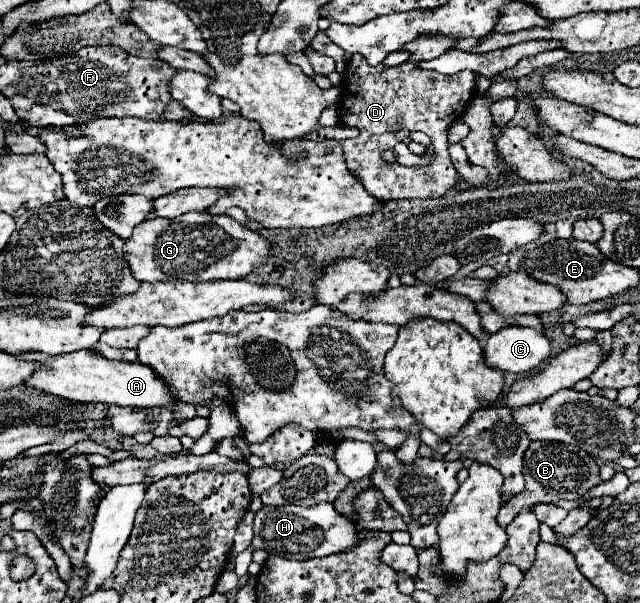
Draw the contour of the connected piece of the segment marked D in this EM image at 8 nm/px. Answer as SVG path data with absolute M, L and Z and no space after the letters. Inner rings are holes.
M447 35L415 37L401 47L401 51L409 53L409 59L397 67L385 67L381 63L377 67L367 67L365 71L359 71L359 57L351 57L351 61L347 63L341 83L341 95L337 101L339 123L341 127L359 129L359 137L341 141L341 149L349 171L357 175L367 193L373 193L373 197L381 197L383 201L405 197L433 199L443 197L449 189L457 185L459 177L449 159L447 133L469 107L469 97L475 95L475 73L461 71L457 75L441 75L437 71L425 71L419 67L421 61L439 57L441 53L449 51L457 41L457 37ZM413 131L423 131L431 137L431 163L417 167L385 163L381 159L381 151L393 149Z

